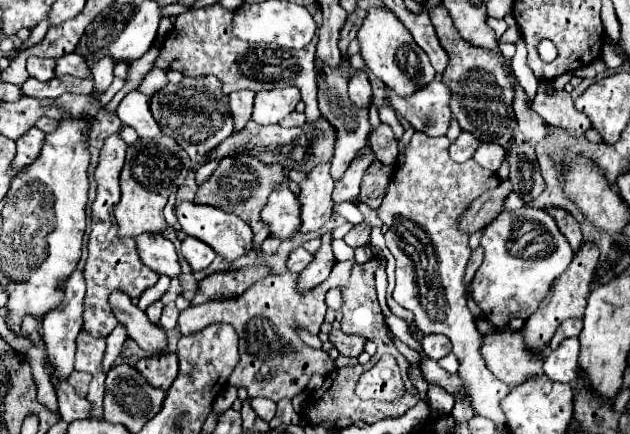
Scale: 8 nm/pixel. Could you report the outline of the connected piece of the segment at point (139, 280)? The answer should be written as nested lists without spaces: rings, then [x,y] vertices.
[[[112,134],[102,150],[100,160],[94,172],[94,178],[98,182],[96,188],[96,200],[92,204],[92,232],[88,234],[88,260],[84,266],[84,278],[86,278],[86,298],[84,298],[84,326],[86,330],[96,338],[106,338],[116,328],[116,318],[108,306],[108,294],[114,288],[122,288],[124,292],[132,294],[132,298],[140,296],[142,290],[156,284],[158,274],[144,266],[144,262],[138,256],[136,242],[134,240],[118,240],[116,236],[116,224],[112,220],[112,210],[120,202],[120,170],[124,166],[126,158],[126,144],[118,134]]]

